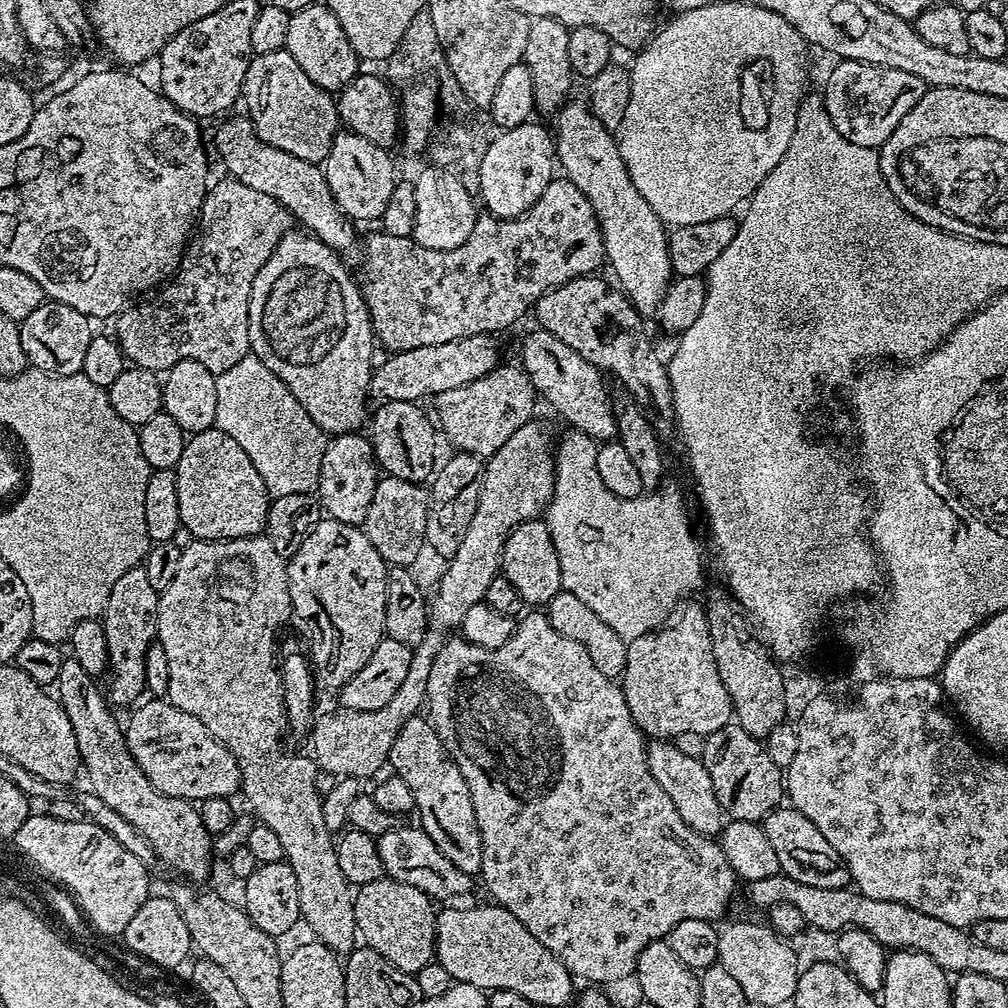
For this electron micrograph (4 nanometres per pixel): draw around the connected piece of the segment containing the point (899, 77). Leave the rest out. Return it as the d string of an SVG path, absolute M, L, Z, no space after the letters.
M840 60L828 72L822 99L834 130L854 142L854 146L879 149L894 134L898 122L918 106L924 96L926 85L907 70L894 70L886 66L874 66L857 60Z

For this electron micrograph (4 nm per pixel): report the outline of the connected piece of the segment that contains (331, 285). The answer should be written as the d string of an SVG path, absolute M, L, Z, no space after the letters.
M304 230L290 231L278 242L278 246L270 254L270 258L266 258L262 270L258 270L258 274L252 283L250 302L248 303L248 325L250 326L250 342L248 343L248 347L251 355L258 357L287 386L290 394L294 394L294 398L298 398L298 402L302 402L306 414L310 414L310 418L314 418L314 422L329 437L341 436L347 432L359 433L363 429L360 428L363 424L365 427L366 412L364 416L364 399L369 399L372 386L372 373L374 371L372 363L372 350L374 347L372 319L368 313L364 295L360 292L357 277L355 275L351 276L348 273L347 266L340 260L343 260L341 253L333 250L329 244L321 242L316 236Z

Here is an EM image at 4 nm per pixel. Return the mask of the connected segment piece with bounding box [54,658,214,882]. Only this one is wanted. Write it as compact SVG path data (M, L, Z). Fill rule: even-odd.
M65 658L54 685L62 710L66 710L70 726L74 726L74 738L78 738L82 772L88 775L87 787L102 798L106 806L118 810L138 834L147 838L153 857L173 868L180 875L177 877L188 882L206 879L214 861L213 837L206 826L202 826L199 807L193 801L162 794L148 781L146 774L142 774L128 749L121 721L120 724L116 721L101 685L99 688L96 684L99 683L82 670L77 660Z

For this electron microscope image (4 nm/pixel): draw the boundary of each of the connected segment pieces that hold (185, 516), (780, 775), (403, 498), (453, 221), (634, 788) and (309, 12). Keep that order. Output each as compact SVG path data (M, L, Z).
M213 426L201 432L191 433L184 441L182 458L176 463L174 471L178 482L178 514L180 515L180 522L193 538L198 540L233 540L234 538L259 536L267 529L270 497L266 486L262 482L262 477L258 474L258 470L254 470L254 462L250 462L250 457L247 456L246 450L242 450L242 446L238 446L238 442L234 442L234 438L230 438L230 434L226 434L221 428Z
M730 722L722 726L722 730L714 730L704 742L702 757L706 770L710 774L710 782L714 782L714 794L718 798L721 810L728 820L763 821L774 809L781 807L786 796L786 776L774 762L770 762L770 754L764 750L764 745L757 737L751 736L742 726Z
M387 474L381 475L377 479L374 498L370 498L370 510L366 510L366 518L362 527L365 534L370 538L374 550L378 550L378 554L384 559L385 564L389 566L412 566L412 563L419 558L420 551L425 551L424 535L426 534L429 495L429 489L424 484L406 482L402 478L394 478Z
M427 167L414 176L415 213L411 237L430 250L454 250L462 246L466 238L470 238L470 230L474 230L478 215L477 201L473 193L468 192L454 174L450 174L450 170Z
M529 611L517 623L516 631L506 643L497 648L479 648L463 638L445 640L442 650L438 650L438 658L434 658L434 666L430 666L426 708L432 711L430 719L438 738L442 738L458 770L462 770L466 786L470 786L470 802L474 802L474 818L478 818L478 830L482 834L482 866L478 876L484 879L485 890L495 903L510 910L510 914L514 914L514 918L518 918L518 922L522 922L522 926L526 926L526 930L530 930L577 981L588 980L584 982L592 986L608 986L604 984L616 984L627 976L629 979L635 973L638 954L642 954L650 942L665 939L678 922L686 922L686 918L716 922L727 910L736 892L738 877L726 862L726 854L713 837L686 826L682 814L674 810L674 802L670 802L666 790L654 782L648 765L646 737L634 722L630 706L626 706L623 687L600 673L590 654L586 654L578 642L566 638L566 634L558 634L543 611Z
M322 2L291 13L284 48L292 55L294 62L306 70L306 78L313 80L326 92L339 93L358 75L356 51L350 46L342 26L338 26L338 18L334 18L334 14Z

